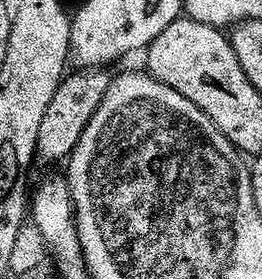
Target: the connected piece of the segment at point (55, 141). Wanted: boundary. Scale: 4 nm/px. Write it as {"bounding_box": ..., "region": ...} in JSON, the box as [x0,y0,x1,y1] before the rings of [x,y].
{"bounding_box":[36,70,113,166],"region":[[[93,70],[85,76],[68,77],[52,98],[51,106],[43,118],[39,130],[36,150],[36,165],[51,166],[69,157],[77,148],[89,124],[106,103],[107,94],[111,90],[113,80],[103,70]]]}

